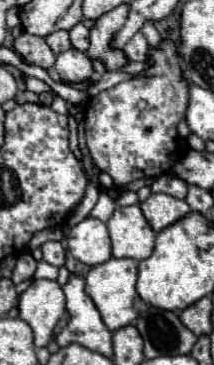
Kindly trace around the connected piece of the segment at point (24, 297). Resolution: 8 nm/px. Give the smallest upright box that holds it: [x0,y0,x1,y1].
[17,279,65,347]

